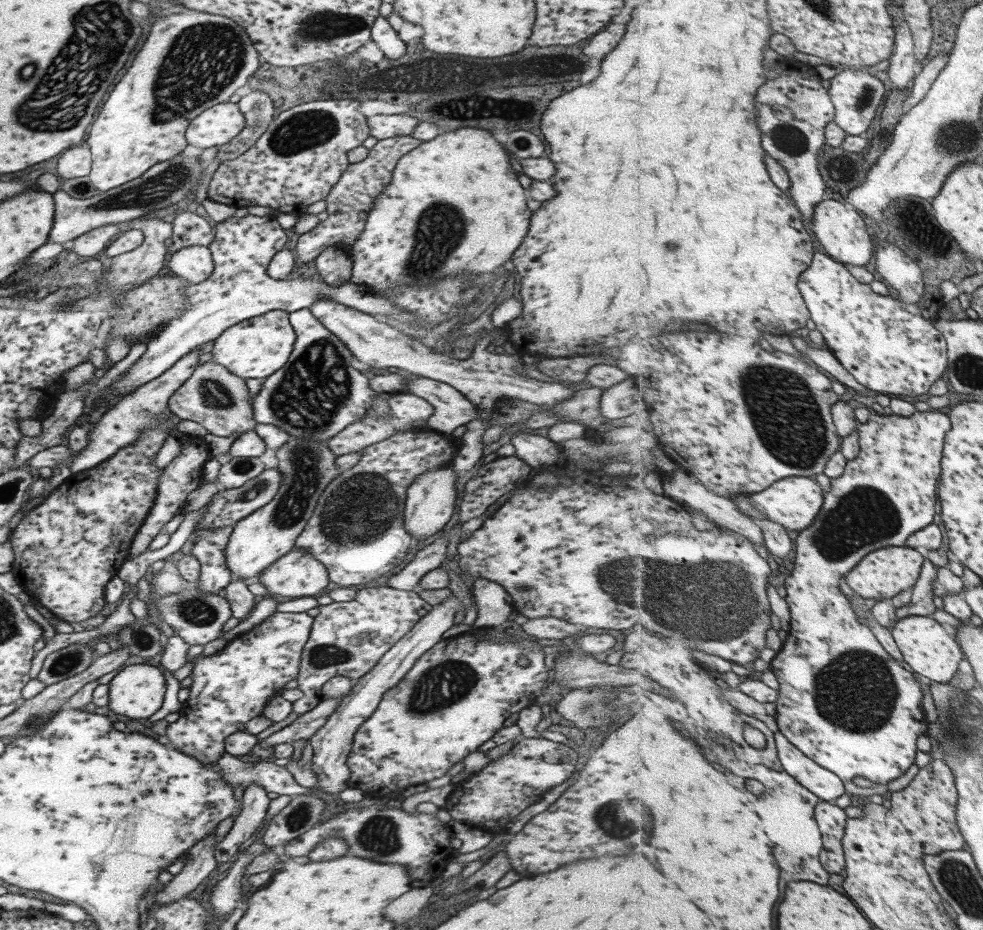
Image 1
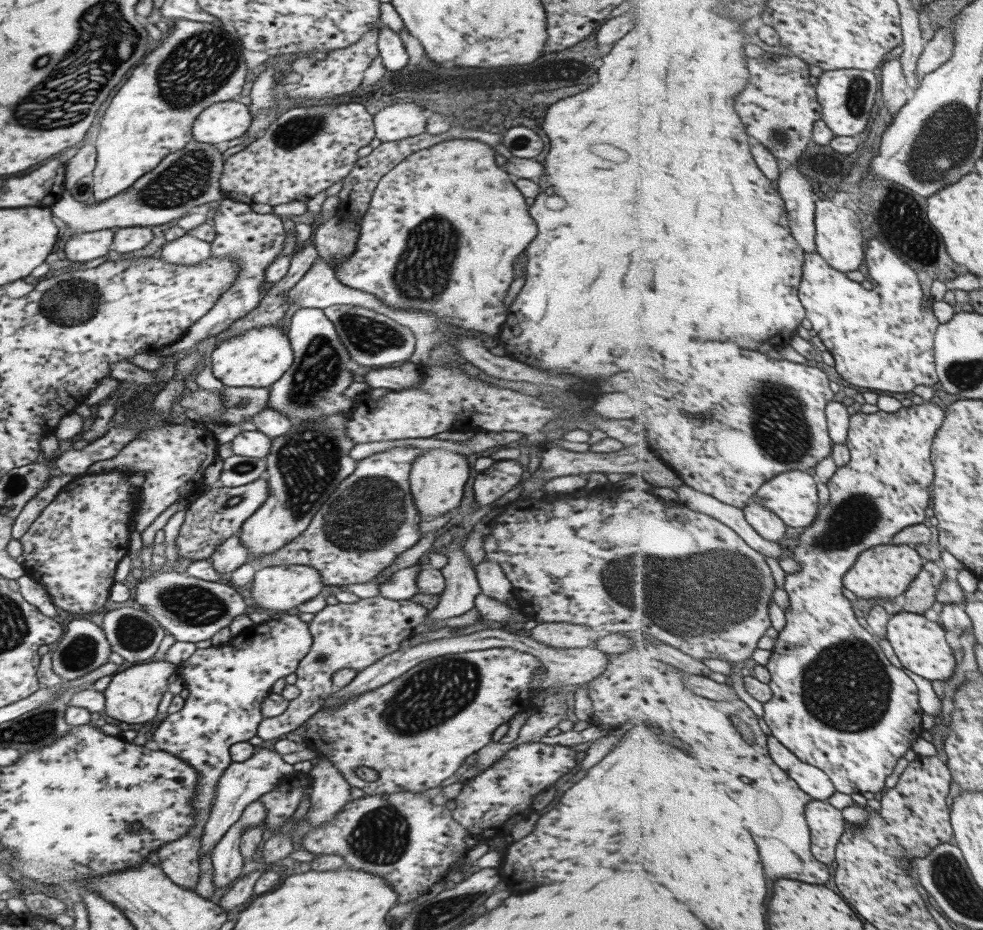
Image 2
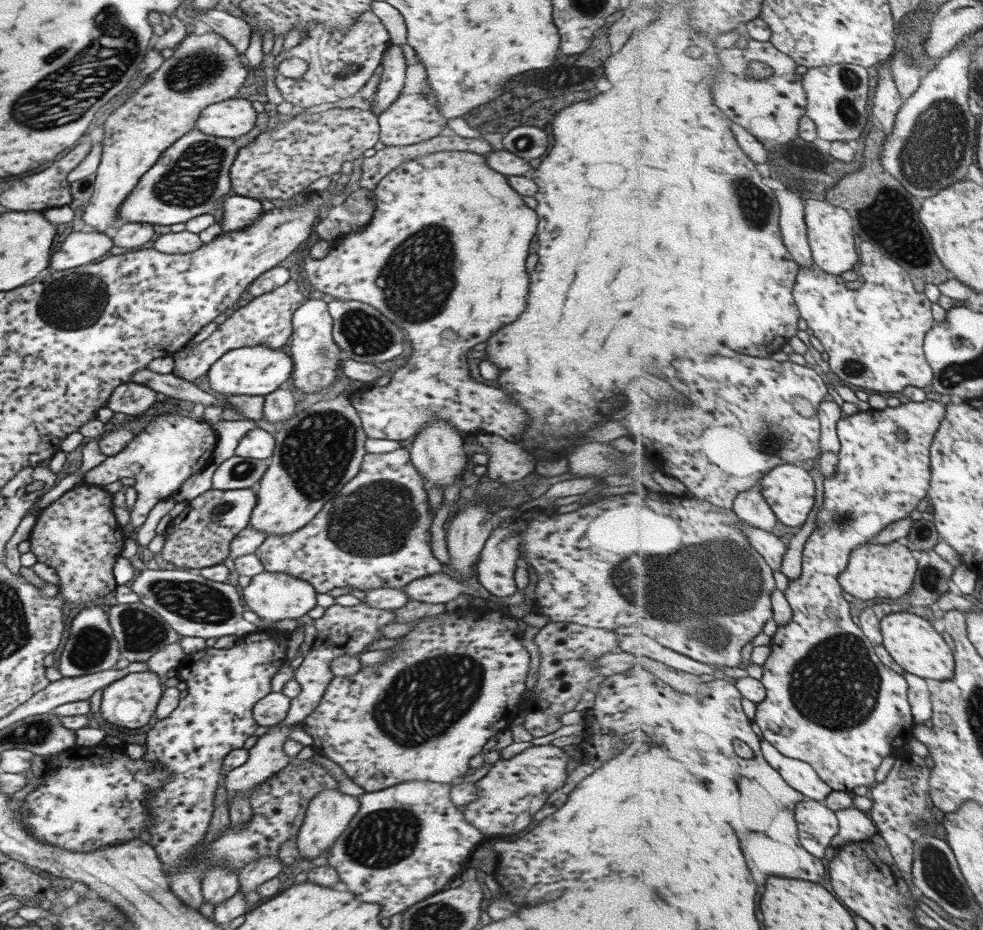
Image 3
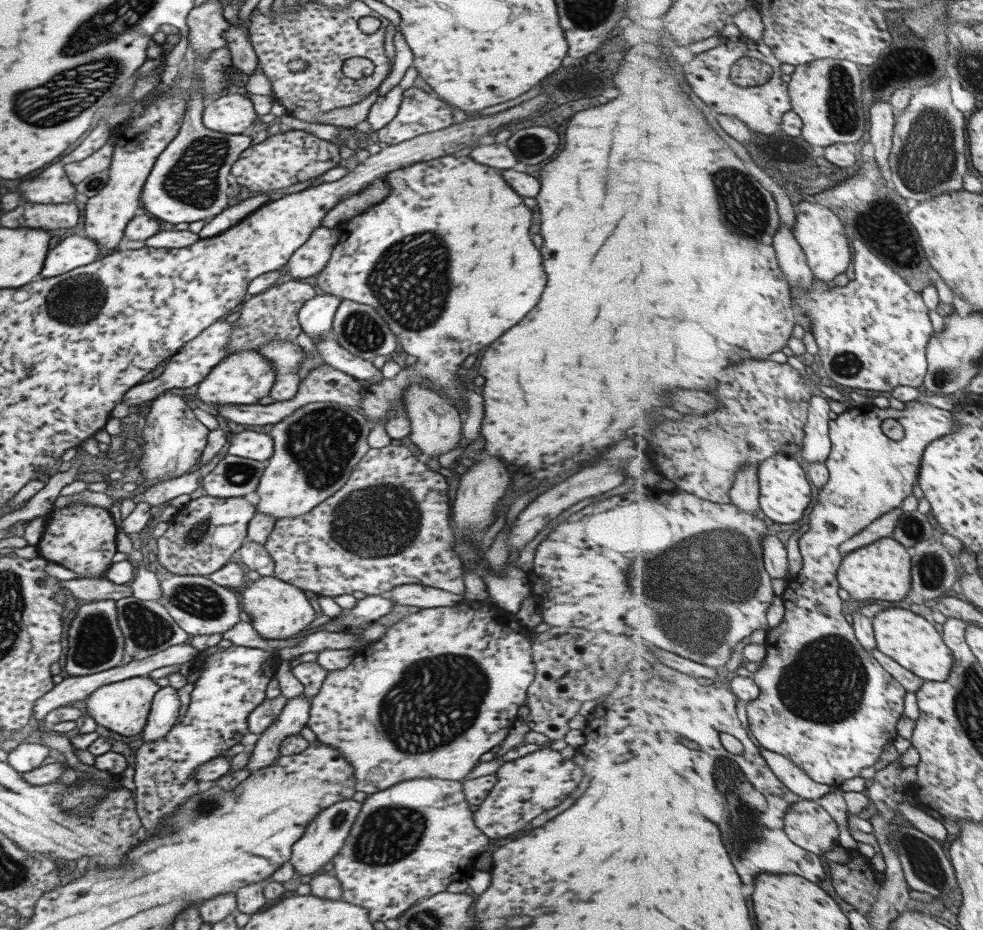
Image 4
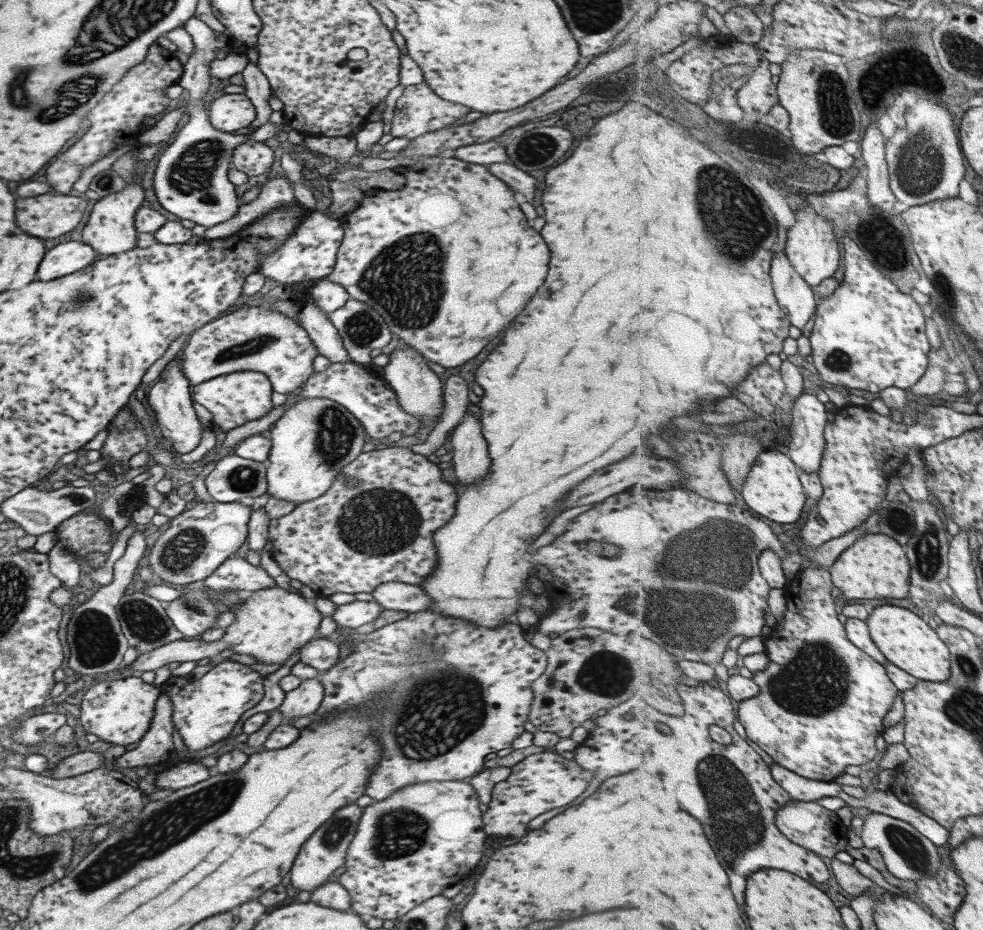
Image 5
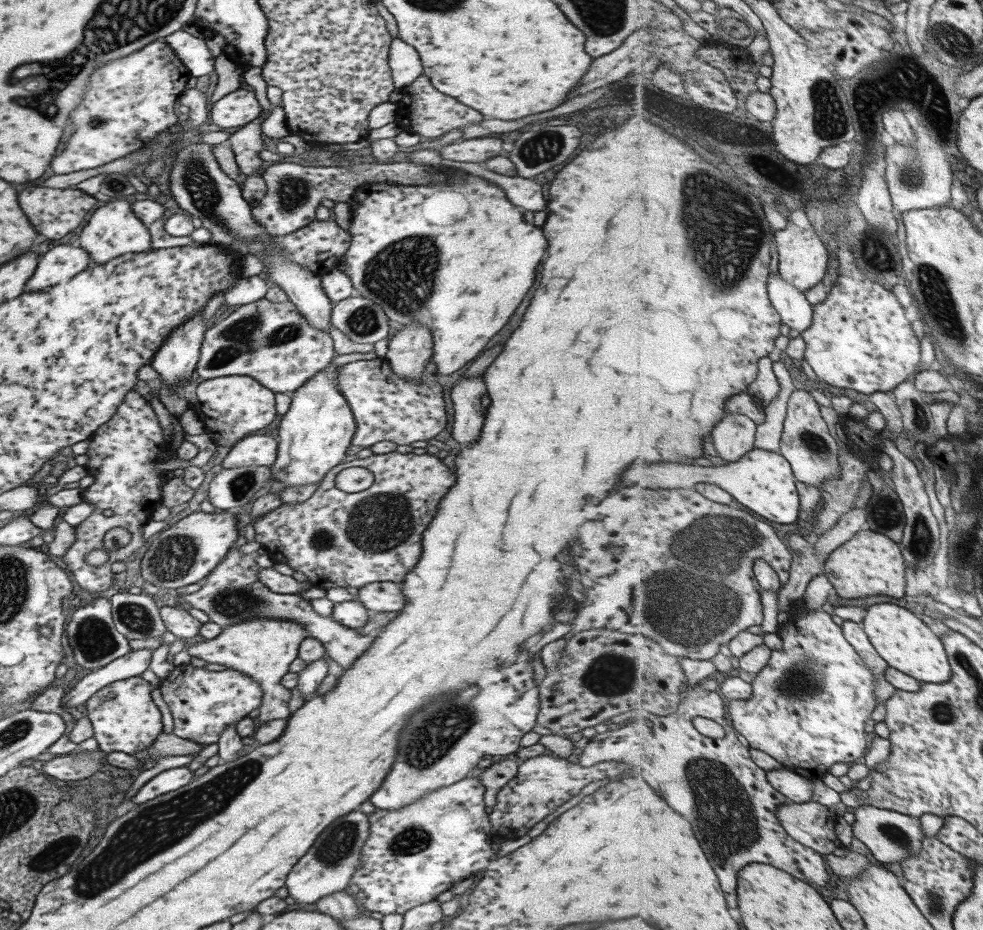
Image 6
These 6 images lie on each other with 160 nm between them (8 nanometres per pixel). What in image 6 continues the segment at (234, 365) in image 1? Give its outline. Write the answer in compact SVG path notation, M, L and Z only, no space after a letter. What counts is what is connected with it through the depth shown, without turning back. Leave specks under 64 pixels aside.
M220 376L203 379L195 388L199 407L196 412L201 418L205 431L213 443L230 448L239 439L264 428L276 417L274 410L274 392L261 386L250 376Z

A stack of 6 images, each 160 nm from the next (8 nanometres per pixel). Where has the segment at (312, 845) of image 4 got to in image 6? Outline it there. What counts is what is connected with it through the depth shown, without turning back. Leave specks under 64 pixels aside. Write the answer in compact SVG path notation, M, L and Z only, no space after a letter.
M349 812L347 816L341 816L334 820L317 836L315 844L305 852L286 874L284 886L288 896L297 904L311 904L323 896L346 892L351 875L359 868L360 848L367 838L368 817L366 814Z

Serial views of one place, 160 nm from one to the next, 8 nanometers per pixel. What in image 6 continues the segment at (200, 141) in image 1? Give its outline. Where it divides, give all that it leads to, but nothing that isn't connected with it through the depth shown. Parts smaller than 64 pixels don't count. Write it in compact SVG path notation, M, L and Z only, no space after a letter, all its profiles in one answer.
M237 89L212 103L209 116L214 126L232 131L257 118L260 111L253 91Z

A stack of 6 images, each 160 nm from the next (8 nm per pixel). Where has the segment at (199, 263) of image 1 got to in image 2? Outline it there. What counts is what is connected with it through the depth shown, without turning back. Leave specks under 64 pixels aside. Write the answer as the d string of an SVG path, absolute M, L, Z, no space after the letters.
M184 234L177 239L165 241L156 255L171 264L195 266L210 258L210 243Z

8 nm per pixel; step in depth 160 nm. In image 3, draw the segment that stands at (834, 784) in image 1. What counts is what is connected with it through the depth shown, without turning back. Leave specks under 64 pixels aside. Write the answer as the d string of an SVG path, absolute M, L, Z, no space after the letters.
M762 739L762 751L769 764L776 768L795 790L802 792L807 798L823 802L834 791L807 761L784 756L774 744L765 739Z

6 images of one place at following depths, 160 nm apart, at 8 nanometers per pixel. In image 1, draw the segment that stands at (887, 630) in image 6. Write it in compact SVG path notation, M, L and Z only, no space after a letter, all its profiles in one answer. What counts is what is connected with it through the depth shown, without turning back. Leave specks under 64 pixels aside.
M911 616L901 619L893 627L892 634L912 670L929 678L931 682L949 683L949 680L957 674L961 660L966 658L962 646L955 640L954 633L931 616Z

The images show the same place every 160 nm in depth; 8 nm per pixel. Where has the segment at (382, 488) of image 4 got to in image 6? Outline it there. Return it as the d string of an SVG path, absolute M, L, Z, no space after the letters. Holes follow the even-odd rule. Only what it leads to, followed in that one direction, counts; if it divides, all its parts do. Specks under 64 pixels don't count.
M397 451L380 455L371 453L367 458L356 458L348 462L336 464L333 468L330 468L330 470L324 474L324 477L318 483L317 488L307 500L304 500L299 504L285 504L283 502L277 508L271 509L271 512L265 512L261 516L258 516L252 525L255 533L254 541L258 543L259 546L263 546L266 551L265 557L268 557L275 563L282 562L283 564L287 564L287 566L295 570L295 572L301 572L311 587L327 589L335 587L347 588L347 586L351 586L351 588L358 589L371 582L400 583L401 580L404 579L404 576L412 570L414 564L419 560L420 554L422 553L421 533L424 531L423 528L434 519L439 501L446 495L447 489L451 488L452 484L455 484L455 479L456 476L454 472L451 472L451 470L439 461L437 457L429 455L426 452L419 455L414 453L399 454ZM349 467L361 467L369 470L374 478L371 486L361 492L341 492L341 490L335 488L335 475L340 470Z

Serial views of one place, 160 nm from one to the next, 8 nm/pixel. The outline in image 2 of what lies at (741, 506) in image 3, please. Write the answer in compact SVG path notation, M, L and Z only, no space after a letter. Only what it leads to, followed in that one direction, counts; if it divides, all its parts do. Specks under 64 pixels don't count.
M753 500L743 510L749 524L752 524L763 538L771 542L779 542L787 534L788 524L766 506L757 504Z

